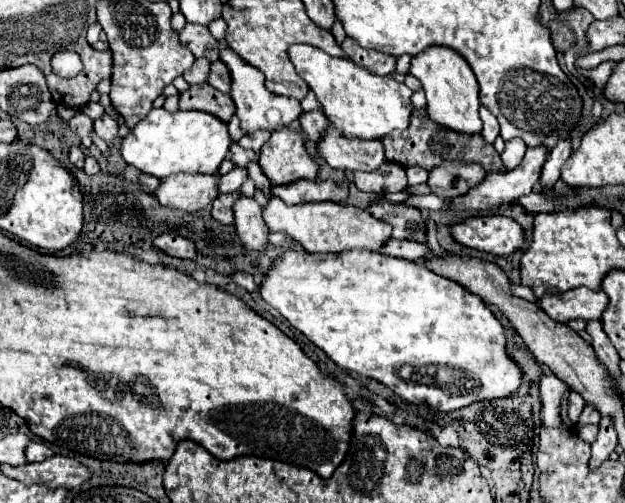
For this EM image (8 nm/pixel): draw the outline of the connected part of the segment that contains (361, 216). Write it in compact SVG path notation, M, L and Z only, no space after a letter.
M272 198L270 204L264 208L264 220L270 230L280 230L288 234L306 252L320 252L320 254L340 254L354 248L380 252L380 248L390 240L392 234L392 226L382 220L376 220L368 210L336 202L310 202L310 204L288 206L282 200Z

